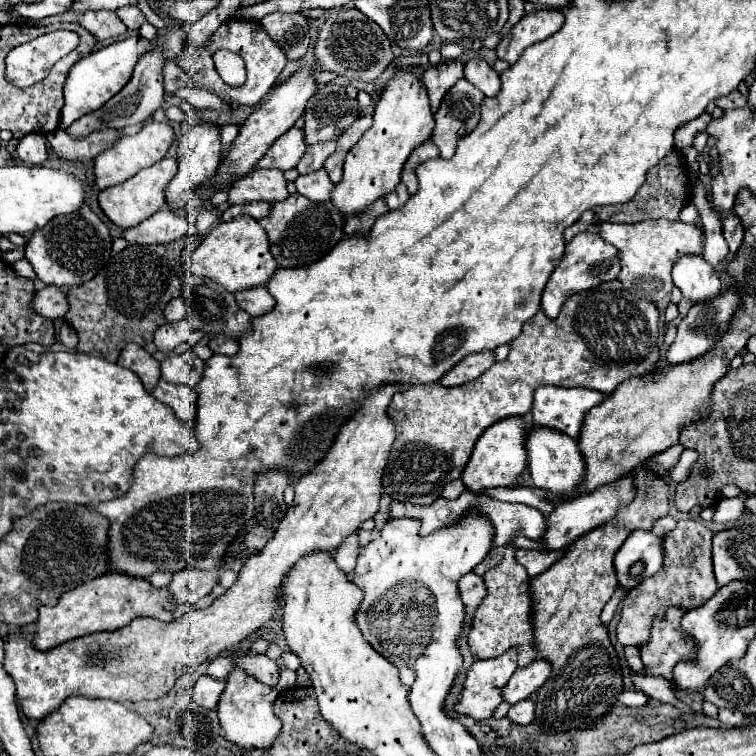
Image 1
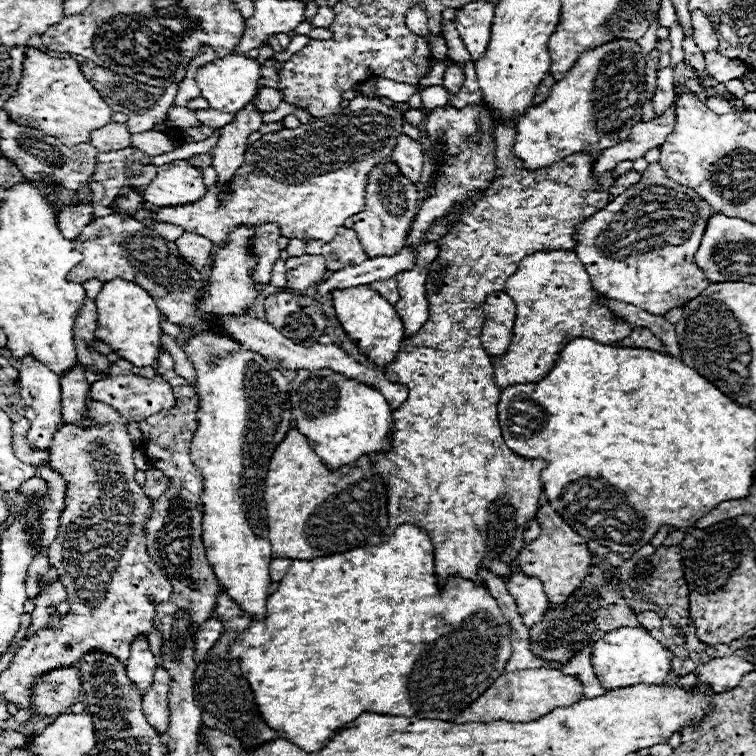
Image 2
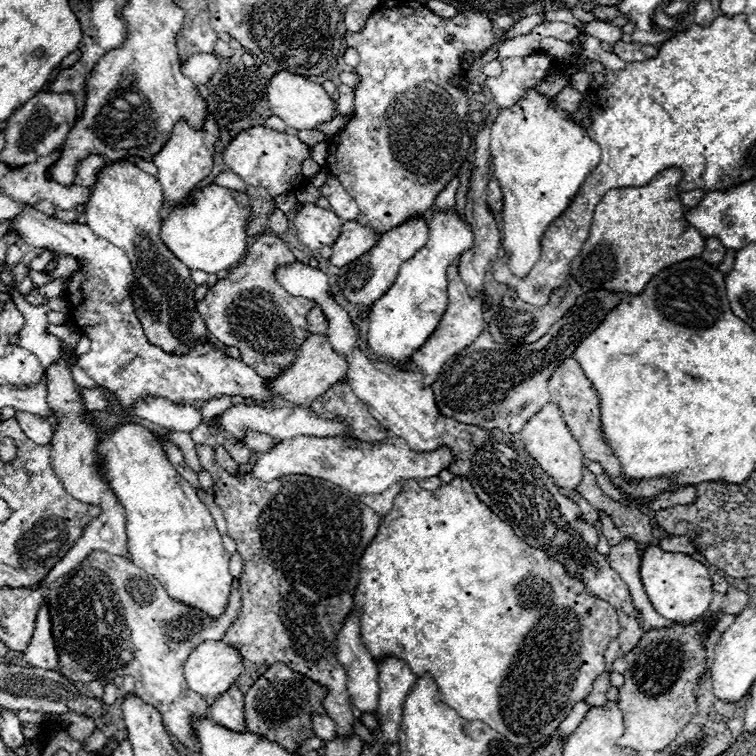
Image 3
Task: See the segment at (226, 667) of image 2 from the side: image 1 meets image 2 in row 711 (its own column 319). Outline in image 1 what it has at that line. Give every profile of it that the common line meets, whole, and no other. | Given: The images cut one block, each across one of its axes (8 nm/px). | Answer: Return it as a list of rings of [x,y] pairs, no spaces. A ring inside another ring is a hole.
[[[290,194],[286,200],[272,206],[272,214],[258,220],[260,226],[268,232],[270,252],[280,268],[308,266],[324,258],[336,242],[344,238],[344,216],[342,212],[328,202],[310,202],[300,194]]]

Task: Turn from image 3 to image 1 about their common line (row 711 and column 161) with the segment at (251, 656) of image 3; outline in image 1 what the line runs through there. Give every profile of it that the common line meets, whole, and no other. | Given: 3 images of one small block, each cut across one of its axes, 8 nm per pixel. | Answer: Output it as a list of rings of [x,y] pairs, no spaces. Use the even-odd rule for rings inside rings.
[[[180,320],[180,322],[176,322],[176,324],[172,324],[172,322],[166,322],[166,324],[162,324],[156,332],[154,332],[154,344],[156,344],[156,348],[160,350],[160,352],[172,352],[178,344],[182,344],[182,342],[190,342],[190,334],[192,334],[192,344],[190,346],[194,346],[196,342],[200,342],[202,340],[202,332],[200,330],[194,330],[190,324],[188,324],[188,320]]]

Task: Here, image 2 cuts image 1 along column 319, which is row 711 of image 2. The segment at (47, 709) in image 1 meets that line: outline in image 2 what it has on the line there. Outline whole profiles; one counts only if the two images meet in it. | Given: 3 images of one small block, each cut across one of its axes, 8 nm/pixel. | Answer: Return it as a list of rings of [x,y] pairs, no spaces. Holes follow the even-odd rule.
[[[538,668],[538,670],[520,670],[520,672],[504,672],[480,700],[472,702],[462,714],[458,714],[456,722],[492,722],[492,720],[508,720],[508,722],[530,722],[538,720],[544,714],[552,712],[560,706],[572,706],[582,700],[584,686],[576,676],[568,676],[560,670]]]

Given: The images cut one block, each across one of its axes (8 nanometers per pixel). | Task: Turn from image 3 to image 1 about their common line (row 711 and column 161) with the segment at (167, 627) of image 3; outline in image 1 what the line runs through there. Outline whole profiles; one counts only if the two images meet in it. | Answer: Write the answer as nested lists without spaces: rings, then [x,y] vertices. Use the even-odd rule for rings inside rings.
[[[164,156],[162,160],[158,160],[154,166],[140,170],[136,176],[132,176],[130,180],[116,184],[112,188],[106,188],[98,194],[98,202],[100,208],[104,210],[104,214],[120,228],[132,228],[136,224],[140,224],[142,220],[146,220],[148,216],[152,216],[154,212],[158,212],[164,204],[166,204],[166,186],[170,184],[170,180],[176,176],[178,170],[178,160],[176,158],[168,158]]]

